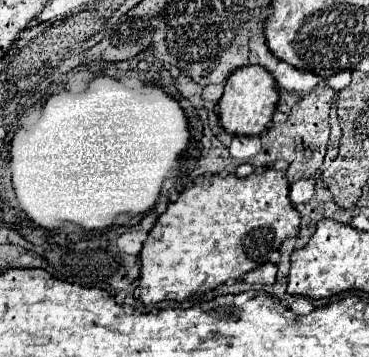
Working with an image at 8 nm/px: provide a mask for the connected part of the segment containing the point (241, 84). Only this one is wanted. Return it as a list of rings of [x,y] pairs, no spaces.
[[[261,65],[241,67],[239,71],[233,71],[225,83],[225,93],[219,99],[219,123],[233,135],[261,135],[273,121],[277,101],[279,91],[275,91],[275,79],[271,79],[269,71]]]

